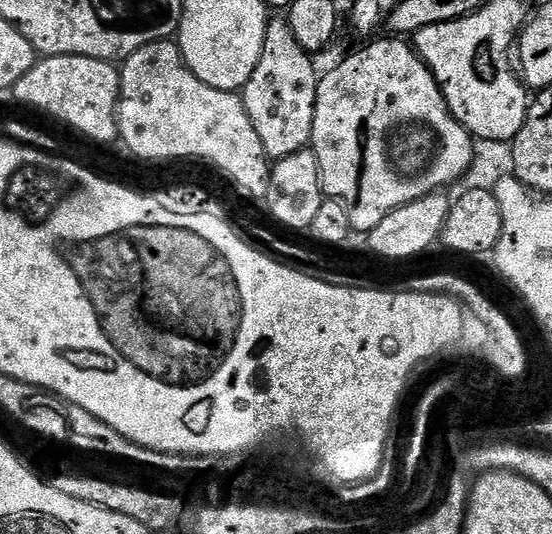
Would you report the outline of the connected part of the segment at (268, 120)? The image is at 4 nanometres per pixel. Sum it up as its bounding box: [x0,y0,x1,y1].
[239,21,319,160]

